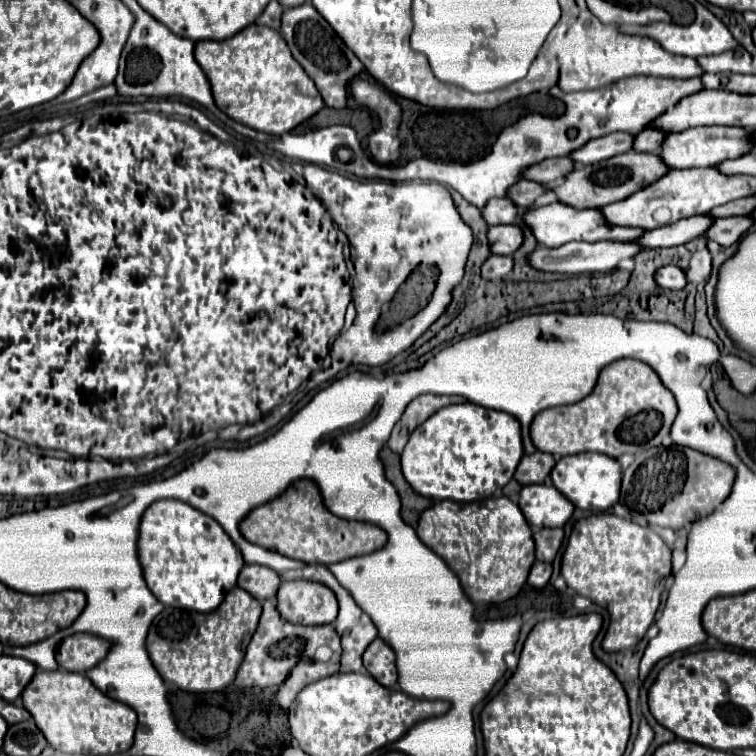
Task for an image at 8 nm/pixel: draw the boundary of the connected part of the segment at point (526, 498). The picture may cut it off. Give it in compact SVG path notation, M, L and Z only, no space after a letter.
M531 484L523 486L519 508L531 526L565 526L575 506L553 486Z

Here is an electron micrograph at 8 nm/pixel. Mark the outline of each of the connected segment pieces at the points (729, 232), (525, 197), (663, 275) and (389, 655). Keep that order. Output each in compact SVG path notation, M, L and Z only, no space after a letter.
M731 216L731 218L717 218L713 222L713 228L707 230L707 236L721 246L731 246L735 244L751 226L755 220L751 216Z
M521 180L521 184L515 184L513 190L509 190L509 200L513 200L521 210L533 206L533 202L545 194L545 186L543 184L537 184L533 180Z
M663 266L655 272L655 280L661 288L667 290L681 290L687 282L685 282L685 272L677 266Z
M381 638L373 640L373 644L369 644L369 648L365 650L365 654L363 654L363 666L383 686L391 688L391 686L397 684L395 652Z

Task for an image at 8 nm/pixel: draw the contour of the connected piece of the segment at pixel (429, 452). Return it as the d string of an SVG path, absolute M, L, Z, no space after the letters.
M463 402L441 408L421 428L415 428L401 454L401 464L407 482L423 496L477 502L495 496L513 478L521 456L523 442L517 418Z

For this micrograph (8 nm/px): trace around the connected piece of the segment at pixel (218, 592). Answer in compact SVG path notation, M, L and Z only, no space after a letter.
M159 500L145 510L137 546L149 590L167 606L179 604L197 612L213 612L245 566L239 548L219 522L179 500Z

